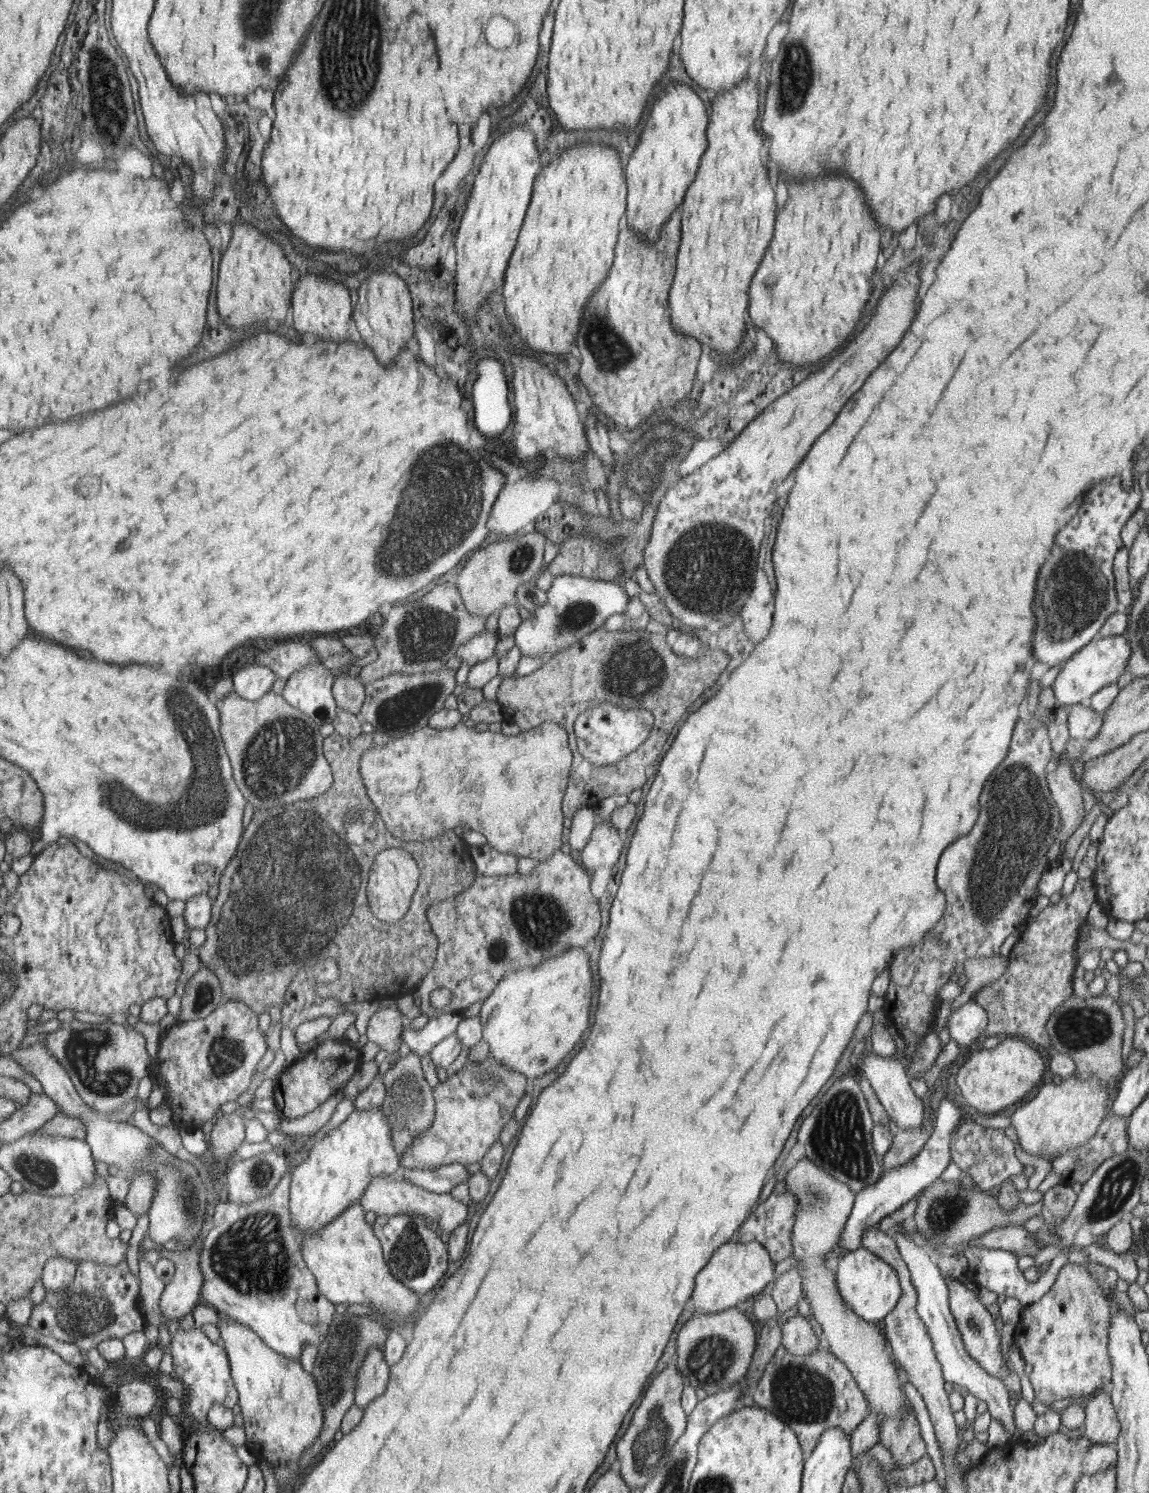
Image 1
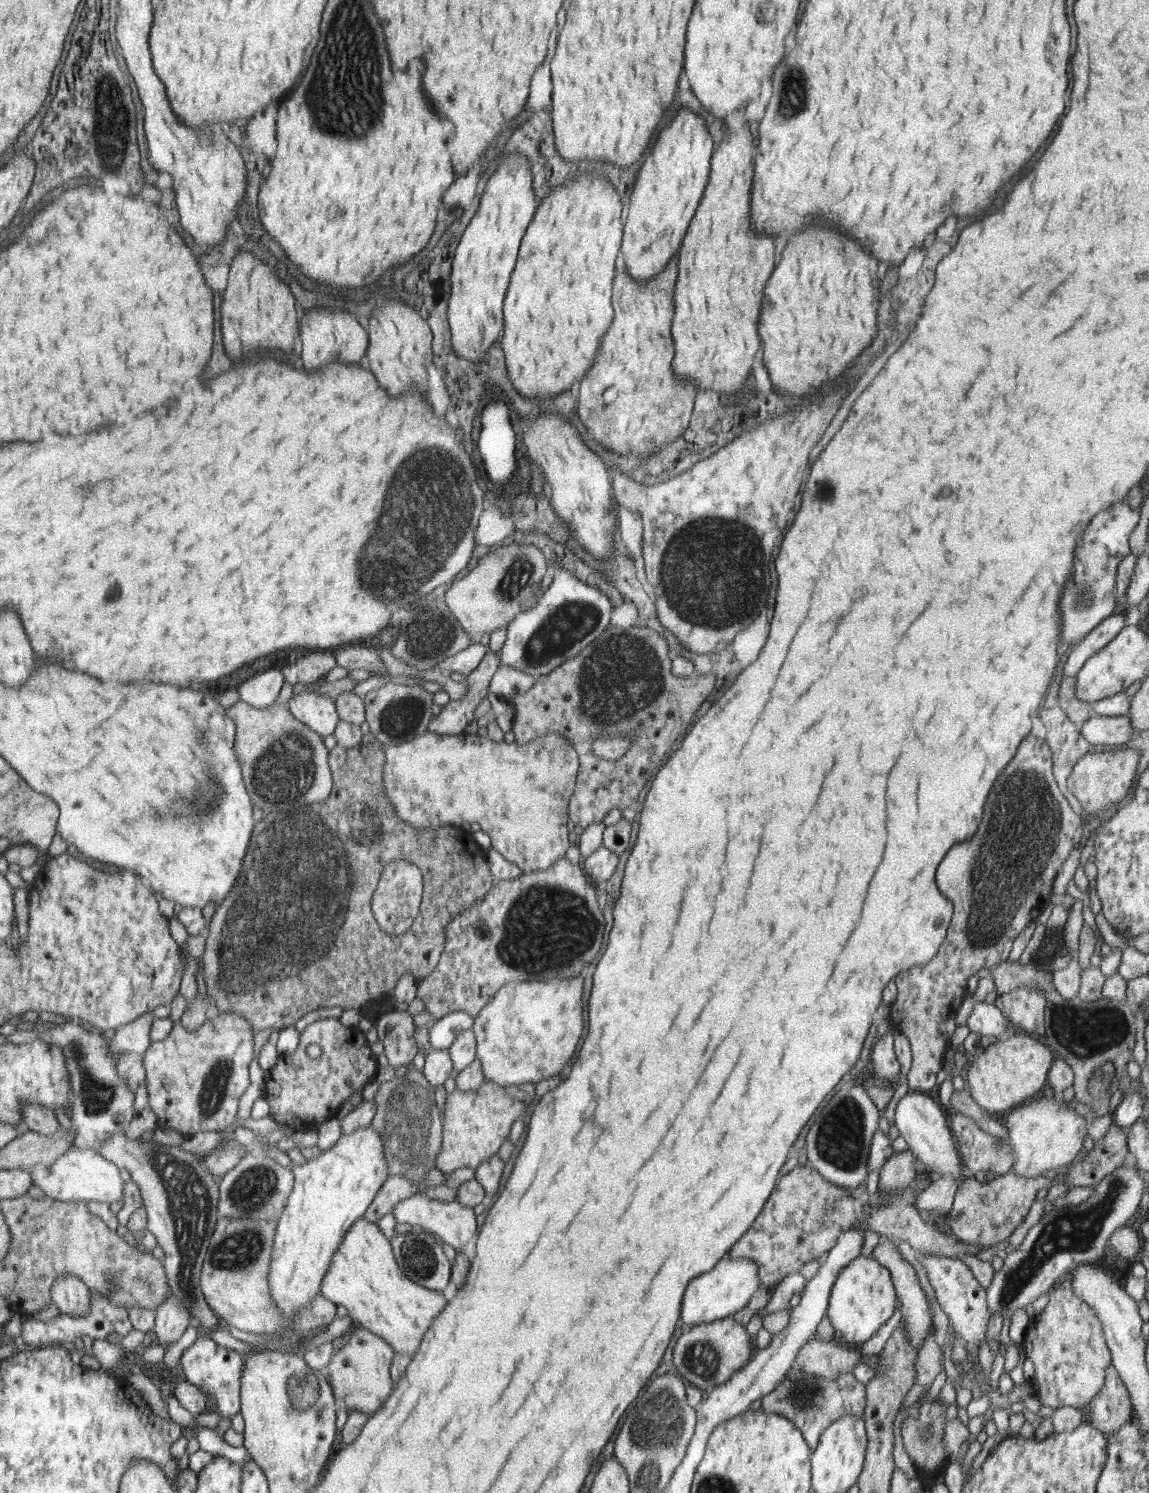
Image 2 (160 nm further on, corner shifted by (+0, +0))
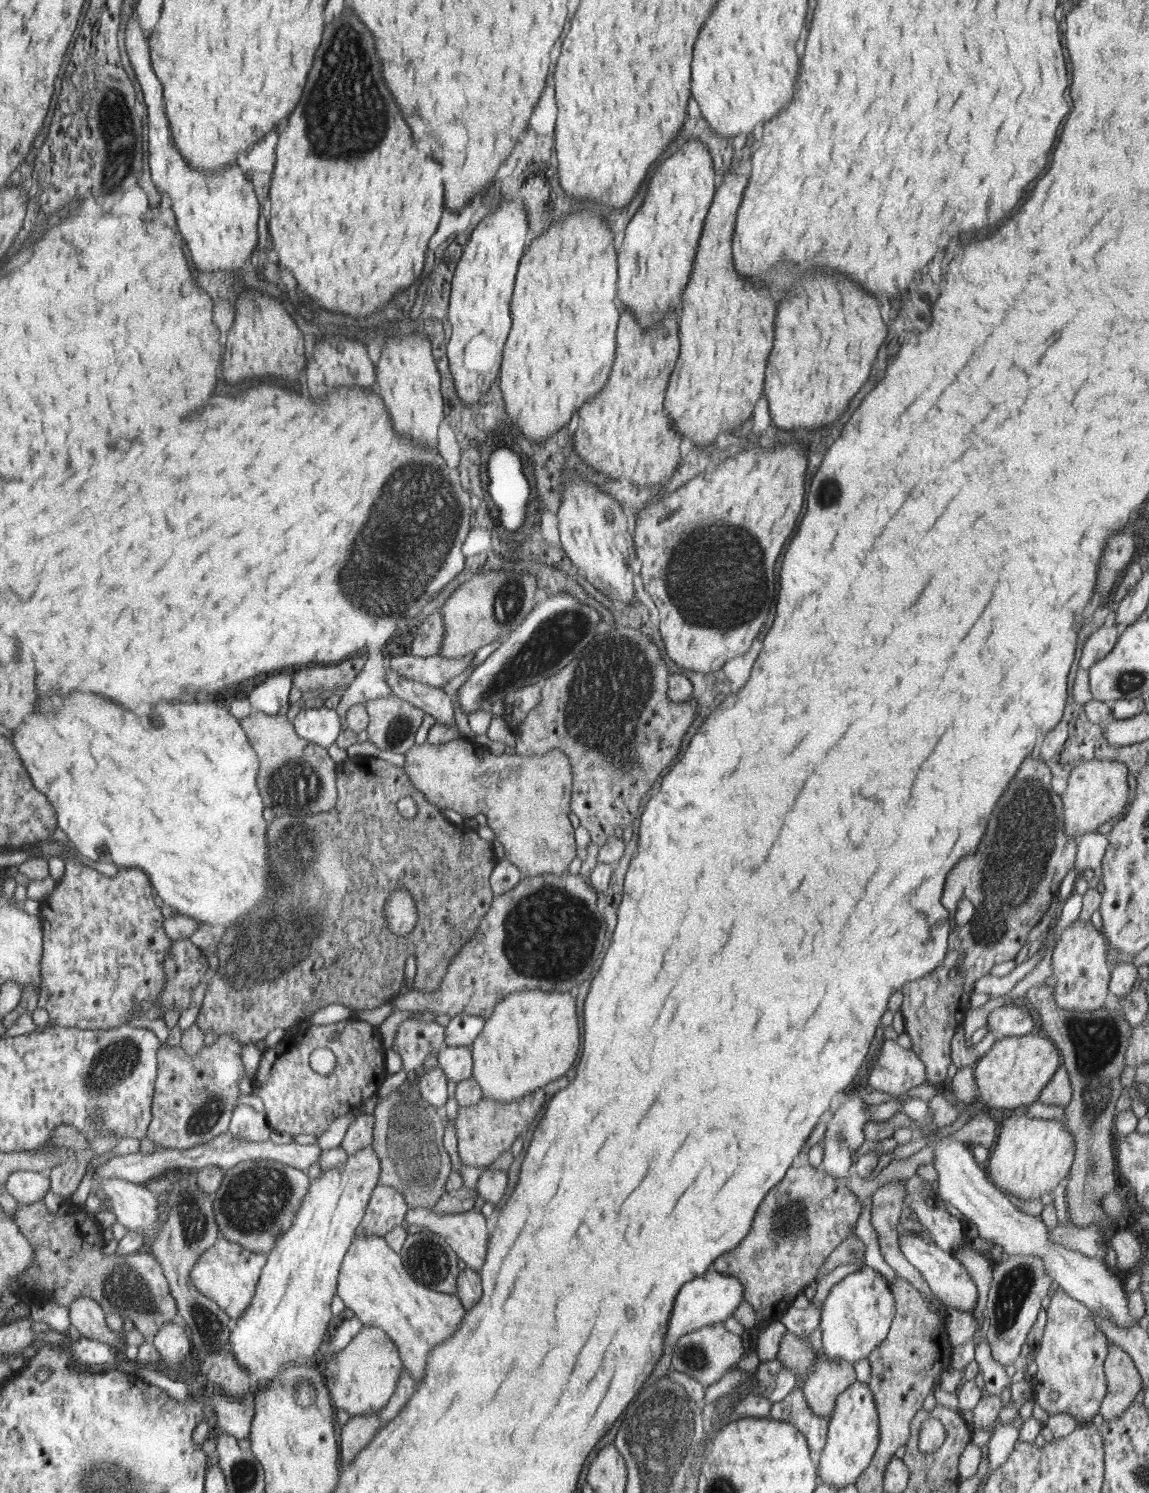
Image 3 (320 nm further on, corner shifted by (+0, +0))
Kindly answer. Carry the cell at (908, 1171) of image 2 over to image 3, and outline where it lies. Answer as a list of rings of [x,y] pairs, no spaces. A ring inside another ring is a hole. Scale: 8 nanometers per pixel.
[[[893,1180],[886,1185],[881,1186],[874,1192],[872,1195],[872,1227],[876,1230],[878,1234],[878,1246],[880,1247],[880,1251],[882,1252],[882,1256],[884,1256],[884,1260],[886,1264],[890,1265],[893,1271],[896,1272],[897,1277],[904,1278],[906,1282],[910,1282],[910,1285],[914,1286],[916,1290],[921,1292],[921,1295],[924,1297],[924,1300],[927,1302],[927,1305],[930,1307],[930,1310],[937,1312],[944,1320],[946,1320],[946,1314],[949,1312],[946,1307],[940,1302],[939,1298],[935,1296],[935,1294],[930,1291],[928,1284],[924,1281],[922,1274],[912,1266],[904,1254],[900,1251],[900,1242],[899,1236],[901,1231],[901,1223],[900,1217],[902,1211],[906,1207],[903,1200],[906,1196],[906,1189],[903,1185],[903,1180]]]

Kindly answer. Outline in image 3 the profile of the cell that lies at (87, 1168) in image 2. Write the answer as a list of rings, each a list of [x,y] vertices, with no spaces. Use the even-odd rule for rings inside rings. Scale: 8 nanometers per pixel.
[[[103,1178],[95,1183],[94,1188],[104,1201],[111,1200],[111,1211],[116,1215],[117,1222],[127,1229],[127,1233],[130,1233],[130,1230],[140,1230],[146,1243],[156,1240],[163,1224],[160,1220],[160,1196],[151,1193],[145,1184],[133,1183],[122,1178]]]

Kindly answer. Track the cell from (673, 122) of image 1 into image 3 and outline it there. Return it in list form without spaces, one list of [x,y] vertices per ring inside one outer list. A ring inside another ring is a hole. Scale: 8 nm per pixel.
[[[689,138],[681,144],[681,148],[674,148],[674,153],[660,162],[651,175],[644,203],[625,229],[622,247],[618,251],[621,282],[618,291],[621,292],[620,299],[623,306],[634,312],[643,330],[658,325],[670,309],[674,309],[677,315],[682,312],[682,295],[689,285],[690,271],[694,265],[704,221],[717,192],[714,188],[716,178],[714,178],[715,168],[712,168],[712,157],[708,146],[705,142],[701,142],[700,138]]]

